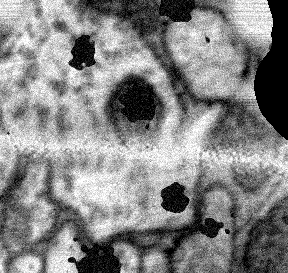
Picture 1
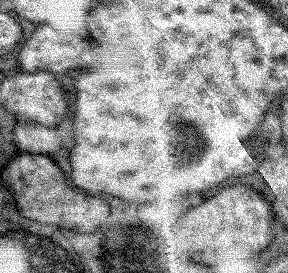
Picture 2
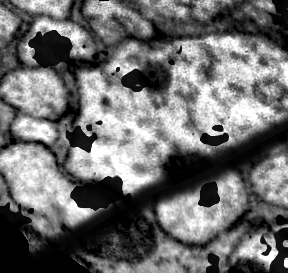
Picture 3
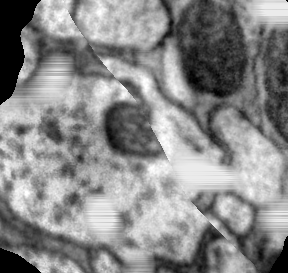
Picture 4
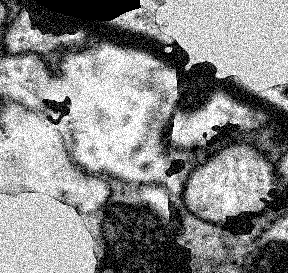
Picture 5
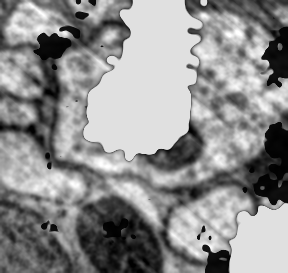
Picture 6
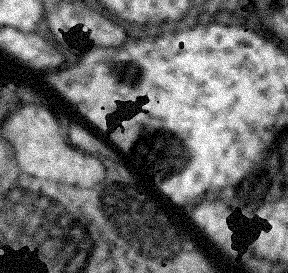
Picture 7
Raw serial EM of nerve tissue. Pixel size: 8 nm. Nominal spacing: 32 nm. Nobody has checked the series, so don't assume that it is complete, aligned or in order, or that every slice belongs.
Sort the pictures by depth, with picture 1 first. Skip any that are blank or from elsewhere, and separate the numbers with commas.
1, 4, 6, 7, 2, 5, 3

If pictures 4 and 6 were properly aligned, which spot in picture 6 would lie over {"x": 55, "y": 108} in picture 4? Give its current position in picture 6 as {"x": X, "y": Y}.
{"x": 248, "y": 121}

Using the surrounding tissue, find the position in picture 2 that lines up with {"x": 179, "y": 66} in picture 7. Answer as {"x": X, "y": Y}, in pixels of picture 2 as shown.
{"x": 177, "y": 24}

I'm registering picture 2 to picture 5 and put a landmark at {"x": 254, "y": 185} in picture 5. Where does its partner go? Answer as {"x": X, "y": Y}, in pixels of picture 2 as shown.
{"x": 251, "y": 224}

